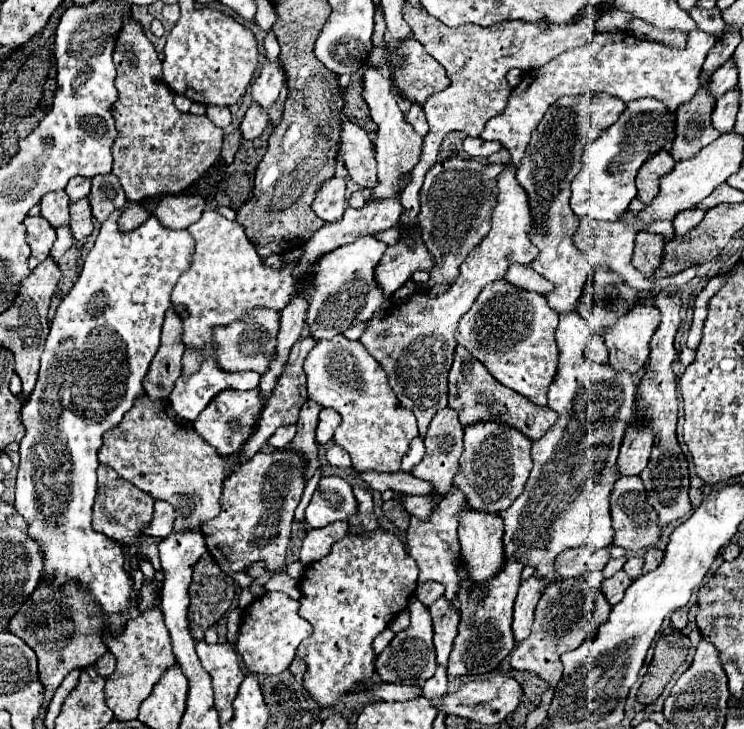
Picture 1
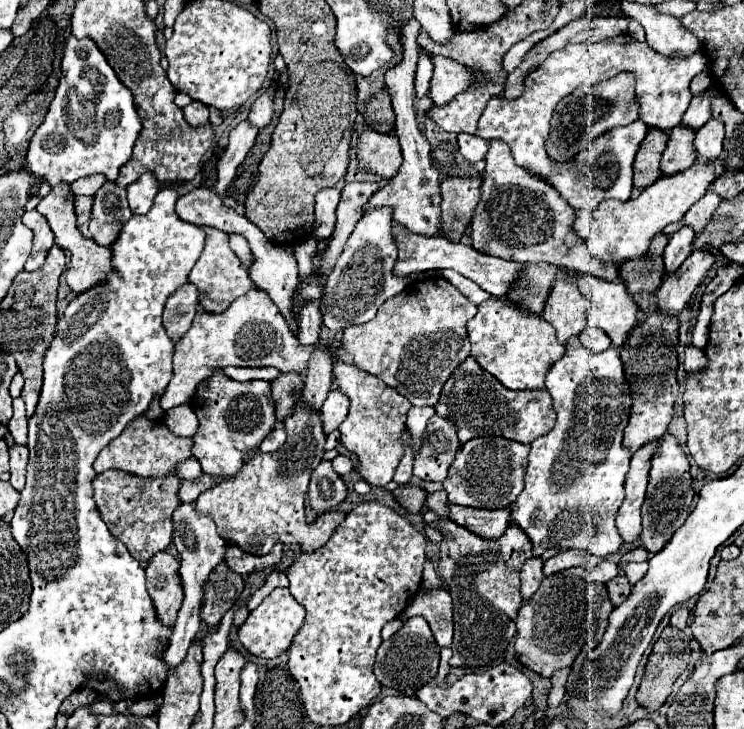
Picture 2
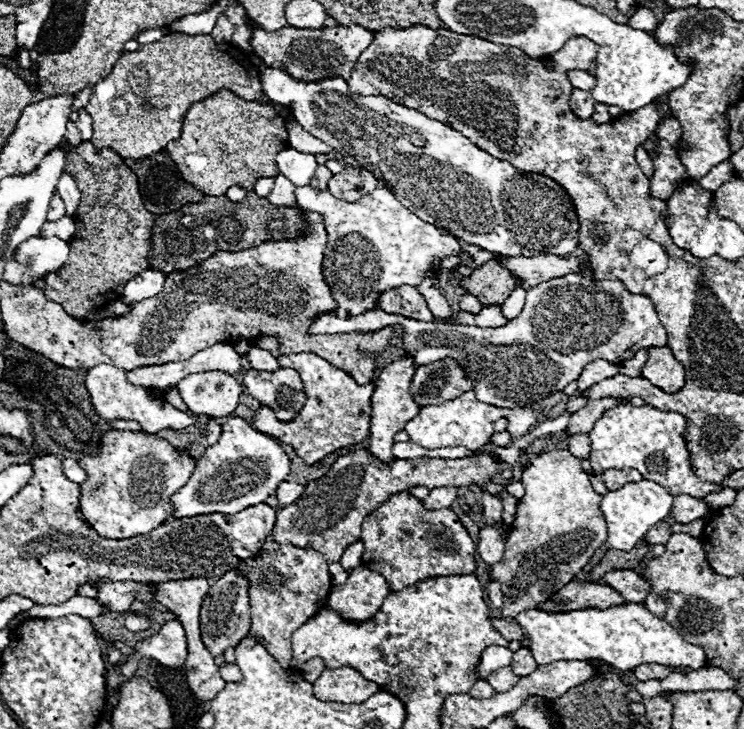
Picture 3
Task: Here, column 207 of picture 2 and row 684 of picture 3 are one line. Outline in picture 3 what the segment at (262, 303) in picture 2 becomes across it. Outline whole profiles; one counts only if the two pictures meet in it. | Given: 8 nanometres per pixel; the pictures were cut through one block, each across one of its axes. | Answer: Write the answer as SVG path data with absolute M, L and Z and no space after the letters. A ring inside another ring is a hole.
M342 666L336 670L324 670L320 678L312 684L314 696L324 702L342 702L342 704L362 704L374 692L380 690L378 684L366 680L358 670Z

